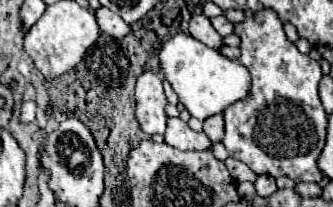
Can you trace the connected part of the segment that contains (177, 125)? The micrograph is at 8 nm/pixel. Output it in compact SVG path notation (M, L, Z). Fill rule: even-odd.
M169 117L167 119L167 131L165 131L165 143L171 147L177 147L181 151L191 151L191 149L207 149L213 143L209 141L209 137L201 131L193 131L185 121L181 121L179 117Z

